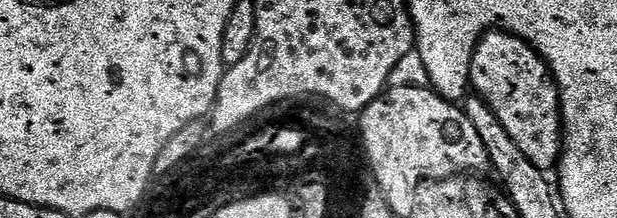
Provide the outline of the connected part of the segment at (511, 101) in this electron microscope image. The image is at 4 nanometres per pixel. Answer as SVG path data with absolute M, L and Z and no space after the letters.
M490 30L471 51L469 81L476 97L484 100L507 128L511 140L535 164L535 168L552 171L561 161L563 123L561 93L549 65L522 40L504 30Z

